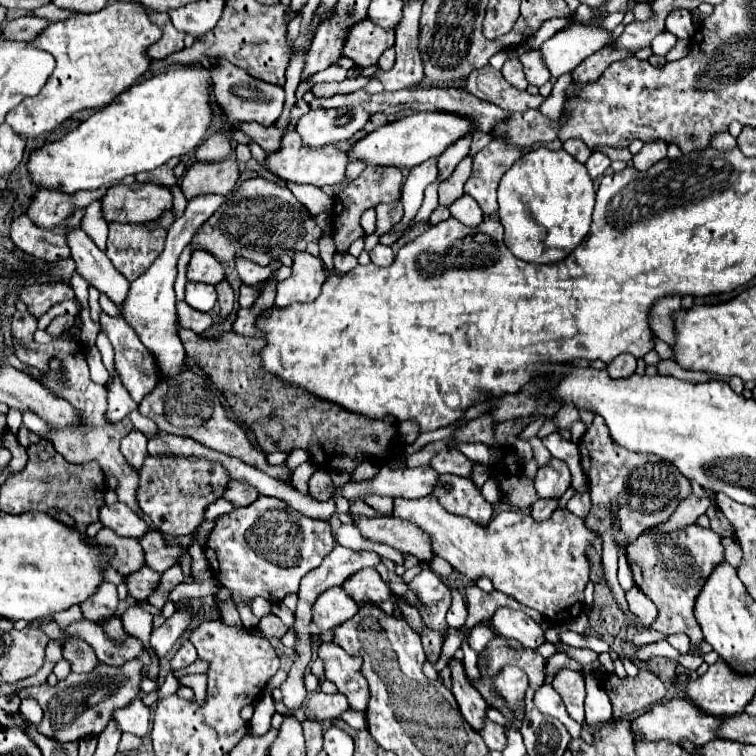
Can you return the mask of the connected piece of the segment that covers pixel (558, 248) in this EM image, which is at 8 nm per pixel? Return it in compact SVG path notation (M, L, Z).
M537 148L525 152L501 178L497 188L499 218L505 228L503 244L513 252L513 256L533 262L533 264L553 264L563 260L579 242L587 236L591 226L591 214L595 206L595 188L585 164L577 162L565 150L553 152L547 148Z

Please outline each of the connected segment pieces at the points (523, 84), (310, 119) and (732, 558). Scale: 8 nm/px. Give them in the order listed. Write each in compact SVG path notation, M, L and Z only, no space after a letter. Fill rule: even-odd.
M517 58L507 60L505 66L501 68L501 74L503 74L503 78L505 78L509 84L513 84L515 88L519 88L519 90L527 90L529 84L527 84L527 80L525 80L525 72L523 72L521 62L519 62Z
M331 108L311 110L295 124L303 144L325 146L339 140L349 140L367 122L369 114L363 108Z
M723 538L723 546L725 546L725 560L731 566L739 566L743 560L743 552L741 552L741 544L737 544L735 538Z

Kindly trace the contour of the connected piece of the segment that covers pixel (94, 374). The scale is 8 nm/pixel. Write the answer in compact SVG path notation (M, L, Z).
M87 345L86 360L90 369L90 376L93 382L105 384L109 378L109 372L105 370L101 355L96 346Z

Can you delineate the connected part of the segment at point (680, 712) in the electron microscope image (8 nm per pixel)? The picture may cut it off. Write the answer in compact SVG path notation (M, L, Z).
M673 698L661 704L655 704L649 712L641 714L639 718L635 718L631 722L631 732L637 740L669 740L673 744L679 744L681 740L689 740L697 746L707 744L709 740L715 740L713 732L717 728L717 720L721 720L719 716L707 716L701 710L697 710L693 706L693 702L689 702L687 698Z

